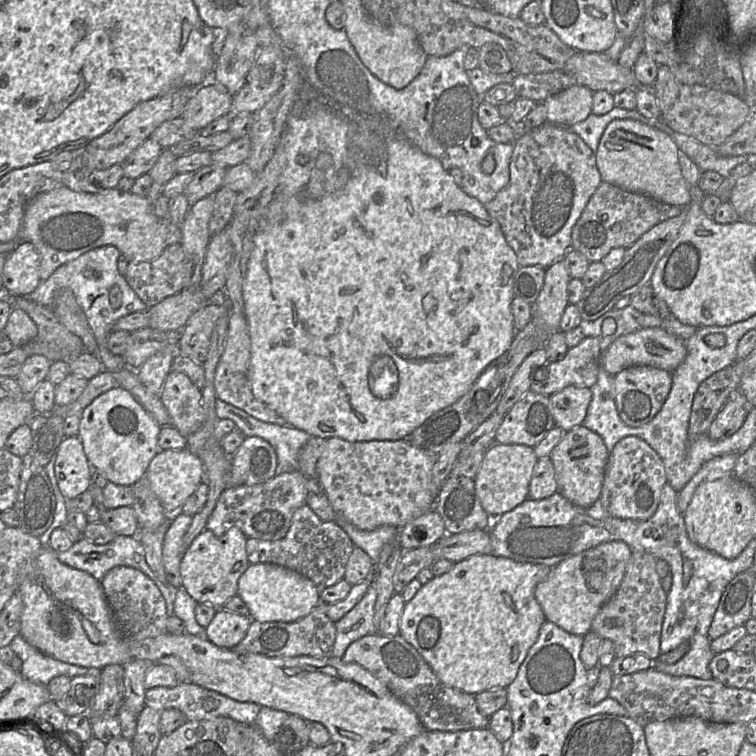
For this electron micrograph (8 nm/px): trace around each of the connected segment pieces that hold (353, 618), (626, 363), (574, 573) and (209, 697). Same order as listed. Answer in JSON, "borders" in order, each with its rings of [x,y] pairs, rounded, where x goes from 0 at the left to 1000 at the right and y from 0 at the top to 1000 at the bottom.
{"borders":[[[[495,770],[479,792],[450,820],[443,823],[444,844],[439,860],[440,869],[451,870],[468,848],[499,837],[495,827],[499,782]]],[[[860,433],[823,443],[796,466],[794,485],[807,496],[813,496],[835,484],[861,484],[889,493],[906,475],[906,451],[872,433]]],[[[824,716],[799,717],[730,750],[725,763],[708,778],[709,794],[722,820],[754,839],[772,841],[778,837],[787,815],[816,782],[835,731]]],[[[237,903],[229,910],[204,909],[192,915],[192,934],[217,940],[231,937],[242,942],[247,954],[280,952],[287,948],[300,948],[320,958],[336,958],[345,934],[333,929],[316,929],[286,914],[275,913],[251,903]]]]}

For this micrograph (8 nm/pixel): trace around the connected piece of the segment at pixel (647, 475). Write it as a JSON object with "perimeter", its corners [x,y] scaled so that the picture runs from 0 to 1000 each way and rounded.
{"perimeter":[[[828,577],[815,586],[804,603],[792,661],[811,684],[856,688],[866,679],[881,639],[878,614],[868,597],[845,578]]]}

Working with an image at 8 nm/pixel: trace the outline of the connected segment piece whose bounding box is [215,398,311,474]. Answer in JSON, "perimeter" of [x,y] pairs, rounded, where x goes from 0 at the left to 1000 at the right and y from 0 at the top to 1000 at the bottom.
{"perimeter":[[[290,526],[284,533],[284,544],[288,554],[307,556],[325,578],[344,578],[362,593],[366,627],[396,622],[396,598],[411,579],[409,574],[385,562],[348,558]]]}

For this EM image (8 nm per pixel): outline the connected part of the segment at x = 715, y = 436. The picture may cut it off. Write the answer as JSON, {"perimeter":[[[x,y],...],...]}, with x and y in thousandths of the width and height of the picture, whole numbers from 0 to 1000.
{"perimeter":[[[979,516],[970,517],[942,557],[937,577],[943,582],[956,582],[968,577],[981,563],[995,538]]]}

